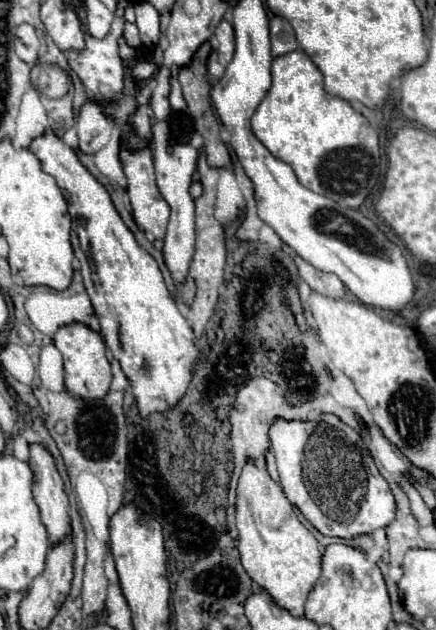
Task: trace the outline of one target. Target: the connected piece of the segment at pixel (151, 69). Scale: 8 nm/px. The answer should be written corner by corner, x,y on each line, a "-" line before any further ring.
146,59
138,61
138,63
134,65
134,69
132,69
132,75
134,75
134,79
138,79
138,81
146,81
146,79
150,79
154,73
156,73
156,65
154,65
152,61
146,61

